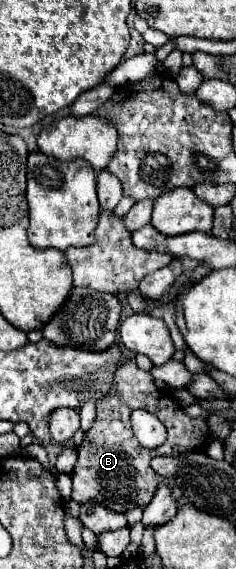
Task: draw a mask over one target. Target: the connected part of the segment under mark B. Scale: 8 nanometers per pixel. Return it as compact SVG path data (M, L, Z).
M134 359L124 361L122 367L118 367L114 379L118 379L120 395L114 395L114 399L102 399L102 403L96 405L96 421L84 435L84 443L78 449L72 501L80 505L86 501L96 501L104 507L110 507L112 511L126 513L132 507L146 507L156 487L162 483L160 475L150 467L150 459L156 457L158 449L146 449L134 437L130 427L132 409L146 409L160 417L168 429L168 439L162 447L194 447L206 453L210 429L208 417L188 417L172 395L156 389L152 375L138 369Z

